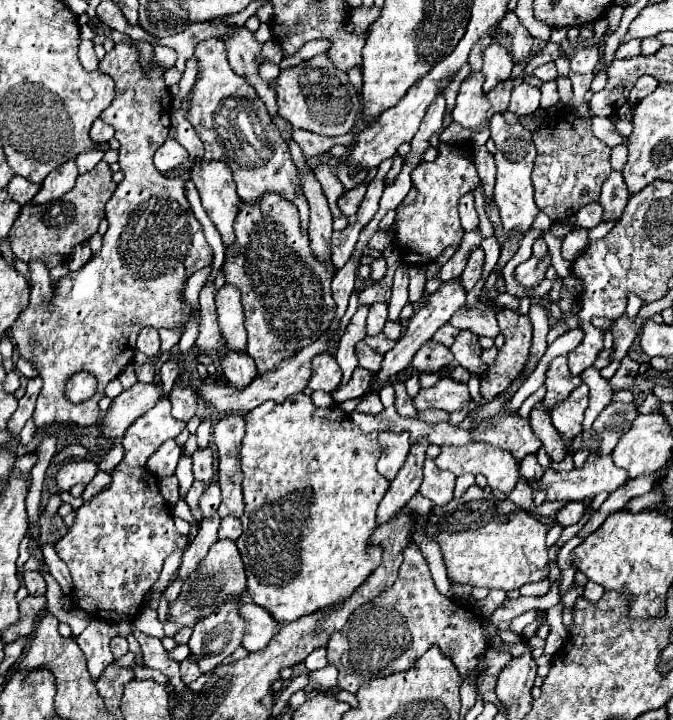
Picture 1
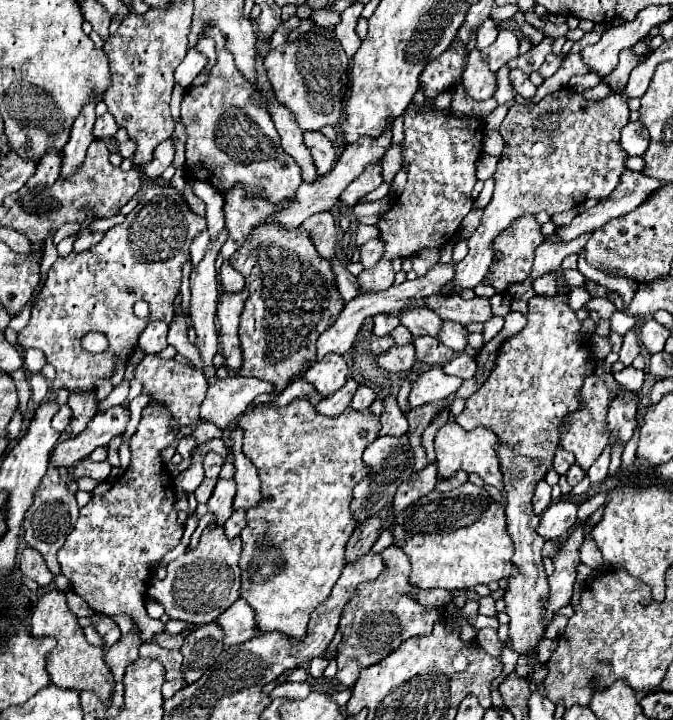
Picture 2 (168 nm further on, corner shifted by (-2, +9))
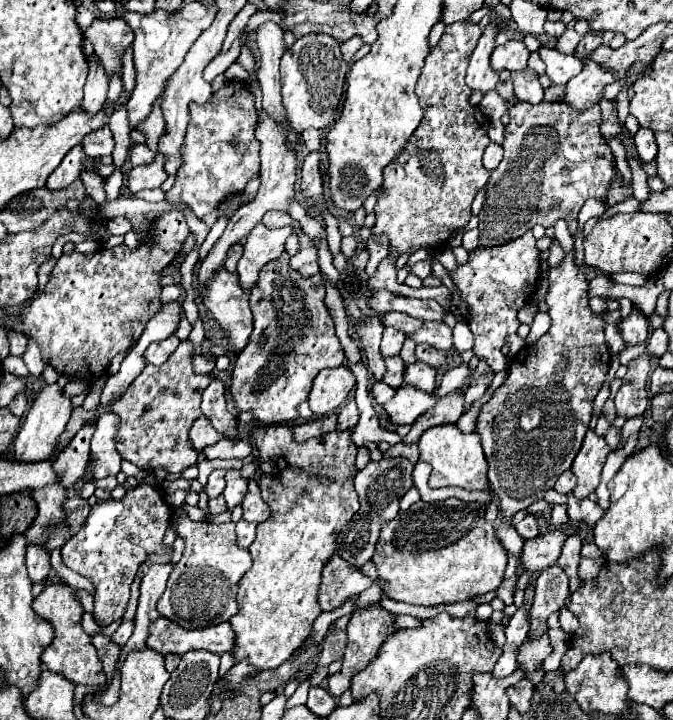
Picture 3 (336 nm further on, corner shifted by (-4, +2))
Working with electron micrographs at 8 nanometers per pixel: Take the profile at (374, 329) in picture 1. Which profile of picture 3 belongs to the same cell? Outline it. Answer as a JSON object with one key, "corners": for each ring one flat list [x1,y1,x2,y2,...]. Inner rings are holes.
{"corners":[[387,327,383,331,383,341,381,341,381,353,383,353,383,357,399,355,403,343,405,343,405,333,397,331,393,327]]}

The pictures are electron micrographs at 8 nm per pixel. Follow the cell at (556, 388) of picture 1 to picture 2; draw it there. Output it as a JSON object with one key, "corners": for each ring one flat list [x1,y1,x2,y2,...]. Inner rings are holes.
{"corners":[[557,294,557,298,533,296,529,300,525,328,501,342,487,382,467,400,465,410,455,418,459,426,469,430,485,426,501,440,499,460,507,490,507,532,515,542,513,562,521,570,509,578,503,598,507,604,505,612,511,618,507,646,521,656,535,650,545,632,541,606,545,606,545,594,549,594,549,586,545,586,547,574,541,562,545,540,537,534,539,516,533,514,531,498,535,484,543,480,545,472,553,466,553,454,559,446,559,424,569,412,579,408,577,392,583,380,593,374,595,366,595,362,591,362,587,338,579,328,581,322,575,318,563,294]]}

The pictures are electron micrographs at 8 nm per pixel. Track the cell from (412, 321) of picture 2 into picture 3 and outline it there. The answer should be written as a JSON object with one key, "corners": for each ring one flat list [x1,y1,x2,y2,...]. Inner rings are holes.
{"corners":[[385,313,381,317,381,321,383,321,385,327,395,327,395,329,407,333,407,335,415,333,423,325,423,321,419,321,415,317,409,317,407,313]]}

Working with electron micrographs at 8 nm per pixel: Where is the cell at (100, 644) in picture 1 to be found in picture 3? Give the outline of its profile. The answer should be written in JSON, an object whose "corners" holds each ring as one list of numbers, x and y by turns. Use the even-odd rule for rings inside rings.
{"corners":[[131,619,131,621,123,621,123,623,119,625,119,629,113,633,113,641,115,641,119,647,123,647,123,645,127,643,127,639,131,637,131,633,133,633,133,619]]}

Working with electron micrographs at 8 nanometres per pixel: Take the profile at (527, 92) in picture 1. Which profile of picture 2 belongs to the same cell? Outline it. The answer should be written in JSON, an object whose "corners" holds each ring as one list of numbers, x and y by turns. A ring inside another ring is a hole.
{"corners":[[511,70,511,72,509,72,509,80,511,80,513,90,515,90,519,96,523,96,523,100,527,100,527,102,533,100,537,88,531,84,531,80,529,80,529,76,527,76,525,72,521,72,521,70]]}

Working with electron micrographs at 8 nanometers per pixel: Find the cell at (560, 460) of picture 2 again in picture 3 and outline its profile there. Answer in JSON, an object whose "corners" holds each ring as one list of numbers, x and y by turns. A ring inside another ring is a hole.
{"corners":[[565,471,565,473,557,479,557,483,555,483,555,491,567,495,567,493,571,493,573,489,575,489,575,475,573,475,571,471]]}

